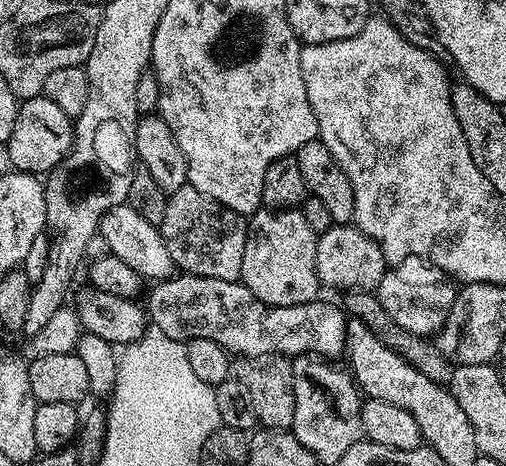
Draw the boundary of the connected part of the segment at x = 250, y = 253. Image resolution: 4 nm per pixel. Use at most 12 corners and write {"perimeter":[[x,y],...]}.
{"perimeter":[[300,209],[255,211],[240,281],[265,306],[314,301]]}

